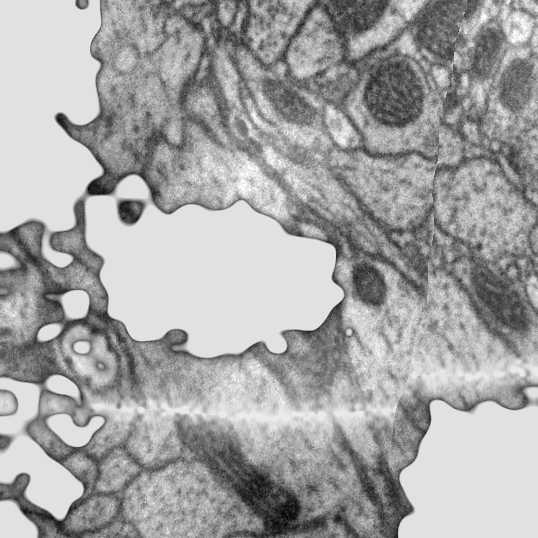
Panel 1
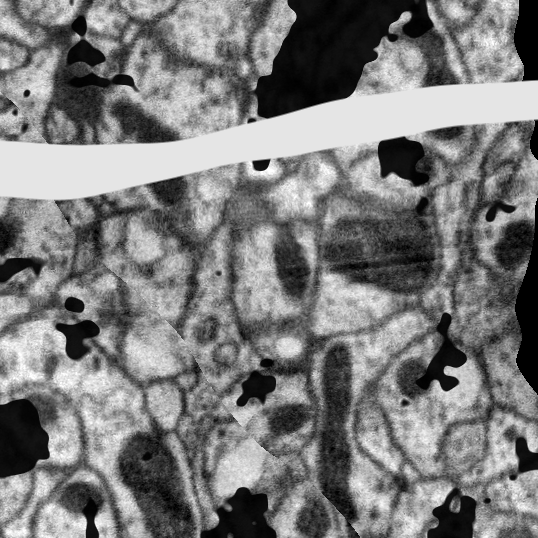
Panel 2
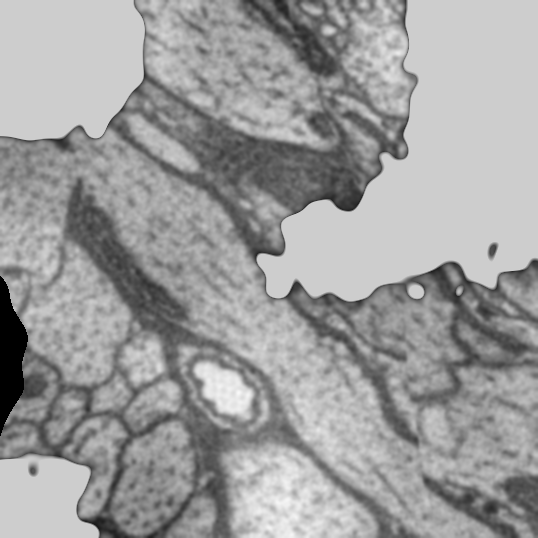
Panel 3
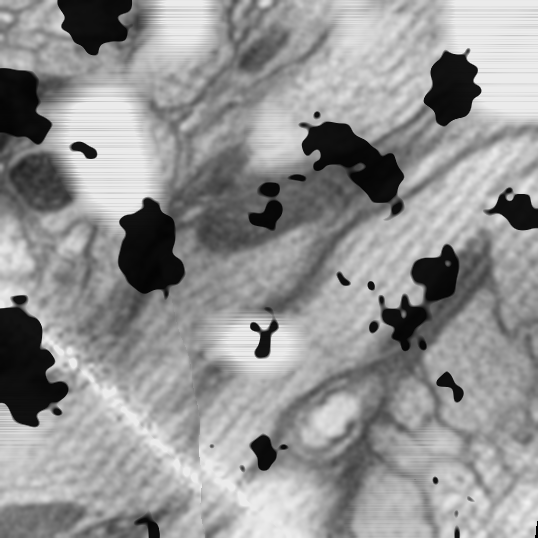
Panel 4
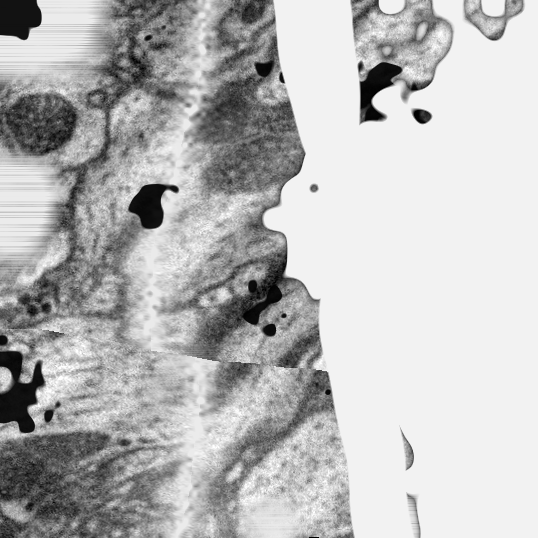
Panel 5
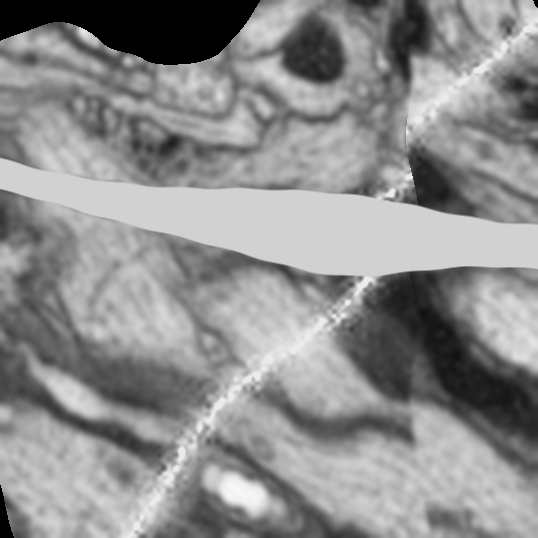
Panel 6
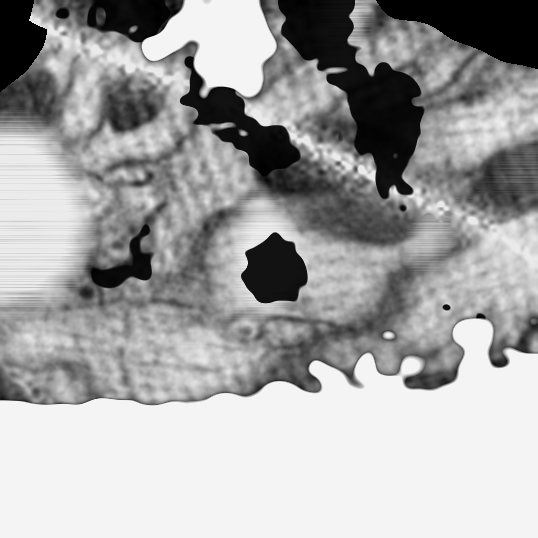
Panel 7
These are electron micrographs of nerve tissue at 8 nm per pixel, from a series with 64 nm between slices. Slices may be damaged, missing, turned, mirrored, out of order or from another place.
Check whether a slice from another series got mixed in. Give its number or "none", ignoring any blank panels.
2

